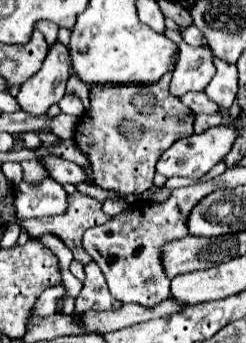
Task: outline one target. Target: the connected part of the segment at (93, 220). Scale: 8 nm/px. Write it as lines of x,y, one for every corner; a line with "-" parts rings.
76,191
68,197
68,201
70,201
70,207
66,209
66,213
54,215
54,217
26,219
22,221
22,227
26,227
26,231
32,237
38,237
42,233
52,233
60,237
72,249
74,259
86,265
90,261
90,255
82,247
82,235
86,229
94,225
102,225
104,219
110,219
110,215
102,211
102,203
98,203
96,199
84,193

